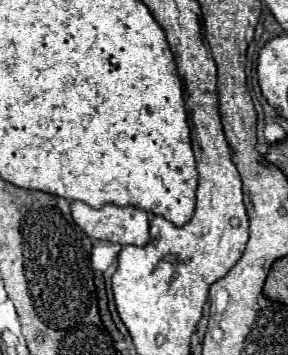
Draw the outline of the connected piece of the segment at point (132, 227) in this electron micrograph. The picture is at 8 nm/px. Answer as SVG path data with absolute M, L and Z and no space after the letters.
M73 201L71 215L73 221L93 239L139 247L149 243L149 217L143 209L131 205L105 205L93 209L83 201Z

